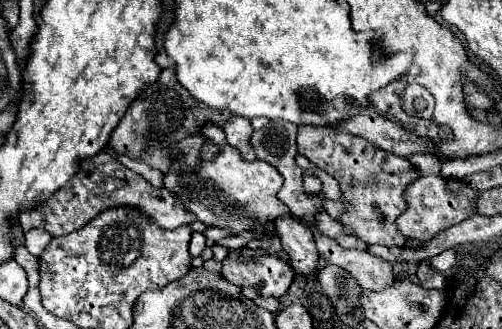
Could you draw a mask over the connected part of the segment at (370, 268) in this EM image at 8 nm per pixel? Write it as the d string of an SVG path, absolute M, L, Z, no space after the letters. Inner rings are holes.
M315 225L309 227L317 237L317 249L319 255L327 259L327 263L345 267L355 279L359 279L361 287L367 291L383 291L385 287L395 283L393 267L387 263L381 263L375 255L371 255L367 249L343 249L333 239L327 239L317 233Z

